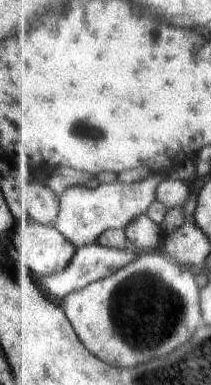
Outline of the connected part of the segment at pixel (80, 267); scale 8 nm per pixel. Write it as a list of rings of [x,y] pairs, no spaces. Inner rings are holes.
[[[95,242],[78,249],[77,256],[65,272],[55,274],[55,276],[51,276],[51,278],[44,278],[38,281],[41,288],[43,288],[47,294],[50,294],[55,300],[63,303],[70,294],[73,294],[83,288],[87,288],[87,286],[94,282],[113,276],[113,274],[118,273],[122,268],[125,268],[132,262],[135,262],[140,255],[141,252],[134,247],[134,245],[130,245],[127,250],[119,250],[119,248],[109,248],[107,246],[103,246],[103,244]]]

